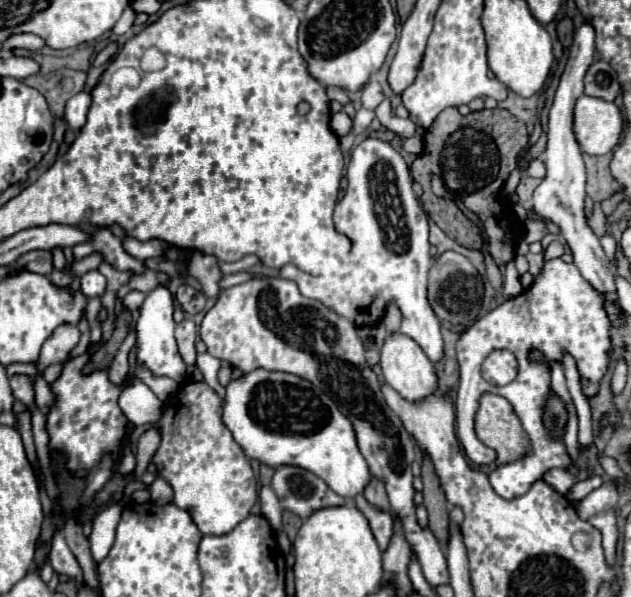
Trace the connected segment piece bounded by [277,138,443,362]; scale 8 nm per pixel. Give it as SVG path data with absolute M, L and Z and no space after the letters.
M379 138L363 140L353 152L347 166L347 192L335 206L335 228L349 236L351 258L341 266L339 276L309 276L297 266L283 266L279 278L293 280L301 294L319 300L335 314L347 318L355 328L377 326L393 302L403 320L401 334L413 338L431 362L443 358L443 338L439 318L427 300L429 256L429 222L419 200L413 194L413 178L403 156Z

